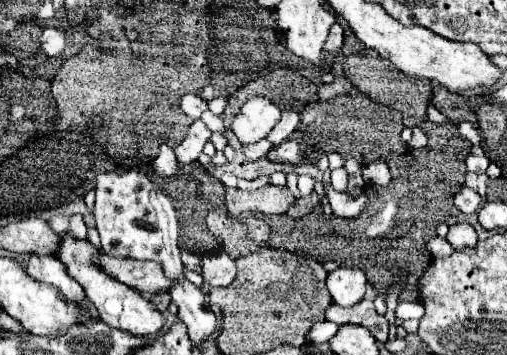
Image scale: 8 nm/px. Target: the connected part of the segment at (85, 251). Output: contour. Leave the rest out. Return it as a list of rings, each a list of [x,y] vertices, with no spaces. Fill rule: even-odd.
[[[64,234],[56,256],[66,264],[66,272],[84,288],[86,298],[96,306],[100,320],[104,324],[118,328],[118,330],[124,330],[132,336],[150,336],[150,334],[160,332],[166,324],[164,316],[154,308],[154,304],[150,300],[142,298],[136,290],[132,290],[132,288],[120,284],[118,280],[112,280],[112,276],[104,274],[100,270],[100,266],[92,262],[92,256],[96,256],[96,254],[100,254],[100,250],[94,248],[90,242],[76,240],[74,236]]]

